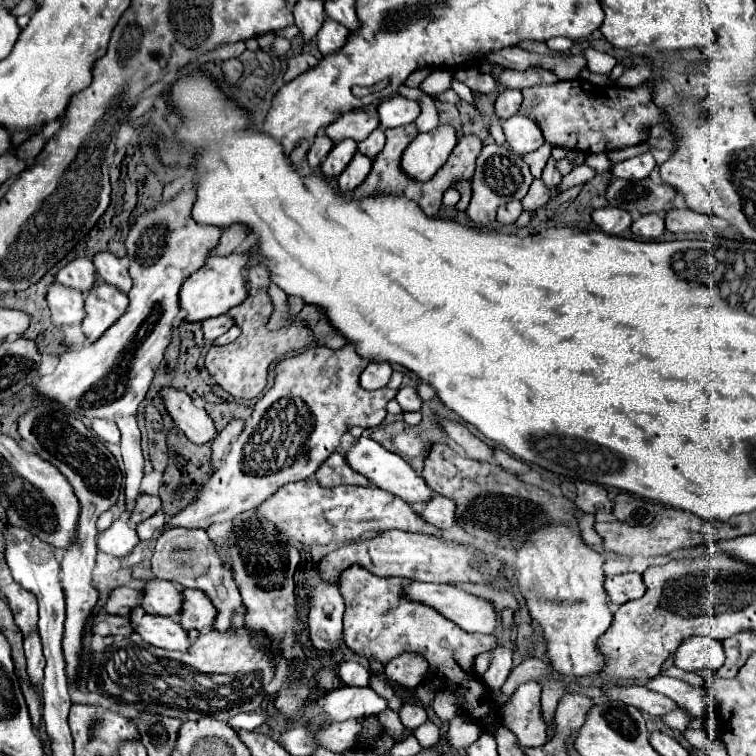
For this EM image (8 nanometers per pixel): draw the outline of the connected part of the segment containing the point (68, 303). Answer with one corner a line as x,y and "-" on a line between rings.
53,281
49,285
47,303
51,309
53,323
57,327
61,327
65,323
81,323
85,317
83,301
85,301
85,297
81,291
73,291
71,287
61,287
61,283
57,283
57,281

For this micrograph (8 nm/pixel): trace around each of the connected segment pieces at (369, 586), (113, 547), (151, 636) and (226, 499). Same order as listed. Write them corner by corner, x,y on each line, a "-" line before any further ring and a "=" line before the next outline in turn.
349,567
345,575
341,575
341,595
345,603
343,615
343,633
345,645
355,653
369,661
377,661
387,665
401,653
417,653
429,663
429,671
423,677
423,683
413,689
413,697
419,705
431,707
433,699
441,691
449,691
455,697
455,705
463,715
481,727
497,727
501,725
499,705
493,699
491,689
483,685
481,677
477,677
477,685
471,675
475,675
473,663
475,657
483,651
491,651
499,645
497,637
491,635
475,635
457,627
453,621
441,617
433,607
425,607
425,603
409,603
409,599
401,599
401,587
411,583
409,579
381,579
362,567
=
123,519
113,521
109,529
97,535
97,547
103,553
109,553
113,557
125,557
135,545
139,543
135,529
131,529
=
135,607
129,613
129,623
133,623
133,631
141,639
145,639
145,643
167,651
187,651
189,647
187,631
183,631
183,627
175,623
175,619
149,615
141,607
=
349,343
337,351
327,347
309,347
275,365
275,383
255,403
245,429
231,443
229,455
199,489
197,497
181,509
167,527
207,529
213,523
229,521
235,515
259,507
273,491
285,483
313,477
317,467
339,447
341,435
357,425
375,429
385,419
385,405
397,395
387,387
365,391
359,387
359,375
367,361
355,353

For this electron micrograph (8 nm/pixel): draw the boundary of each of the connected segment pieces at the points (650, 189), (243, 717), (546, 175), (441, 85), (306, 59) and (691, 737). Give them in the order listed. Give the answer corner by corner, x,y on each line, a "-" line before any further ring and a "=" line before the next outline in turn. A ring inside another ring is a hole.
611,179
607,185
605,197
611,207
625,209
629,213
657,213
663,215
667,209
673,207
675,191
669,185
655,185
651,179
643,181
625,181
625,179
=
241,713
241,715
235,715
229,725
233,731
239,731
239,729
247,729
247,731
253,731
257,729
259,725
263,725
267,721
267,713
=
549,157
547,165
545,165
545,169
543,169
541,179
543,179
543,181
545,181
545,185
547,185
547,187
551,187
551,189
555,189
555,187
561,183
563,175
561,175
561,171
557,169
557,161
555,161
553,157
=
435,69
421,85
419,85
419,89
423,91
423,93
427,93
427,95
431,95
431,97
435,97
435,95
439,95
439,93
443,93
443,91
447,91
449,87
451,87
451,73
447,71
447,69
=
307,51
293,55
289,59
289,67
287,67
287,73
285,73
285,83
291,81
291,79
295,79
299,73
311,69
315,63
317,63
317,59
311,53
307,53
=
687,728
684,731
684,736
693,747
696,749
704,750
706,747
706,740
708,739
707,734
704,731
697,731
695,729

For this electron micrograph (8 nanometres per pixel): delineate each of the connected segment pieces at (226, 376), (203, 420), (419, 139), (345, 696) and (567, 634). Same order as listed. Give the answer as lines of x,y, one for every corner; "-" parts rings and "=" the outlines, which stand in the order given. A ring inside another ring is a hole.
257,265
257,267
249,269
247,287
249,287
247,299
243,303
231,307
227,313
241,327
241,335
229,345
213,345
207,353
207,359
205,359
205,367
209,369
209,373
217,381
217,385
221,385
229,395
233,395
237,399
259,397
267,385
269,365
275,359
281,359
283,355
287,355
291,351
299,351
313,341
311,333
301,323
295,323
295,325
281,329
281,331
267,331
265,323
273,311
273,305
267,295
269,273
267,273
265,265
=
163,387
159,391
159,395
163,399
163,405
165,405
167,413
175,421
175,425
193,443
203,445
217,435
211,417
205,413
203,407
197,407
185,391
179,391
179,389
173,389
173,387
=
449,123
439,125
429,133
419,133
403,153
403,171
417,181
431,179
451,155
455,143
457,133
=
337,687
323,695
321,711
333,721
345,721
351,717
371,717
387,709
387,701
379,697
371,687
=
549,525
533,531
527,543
517,549
517,587
529,615
543,629
547,657
559,675
585,677
597,673
605,659
597,653
597,639
611,625
607,593
603,589
603,557
587,547
573,527

